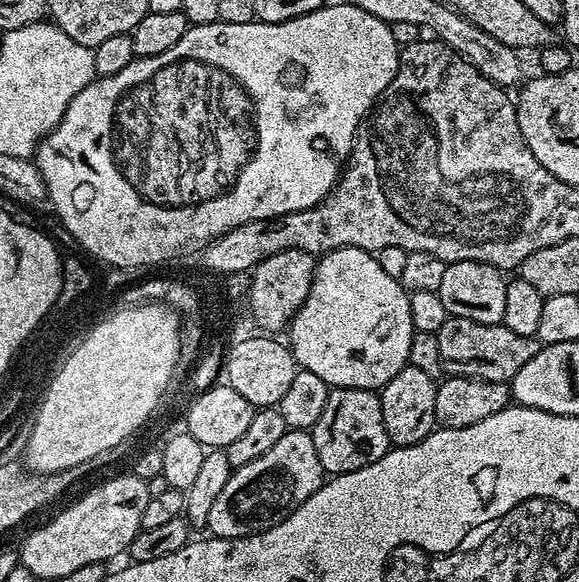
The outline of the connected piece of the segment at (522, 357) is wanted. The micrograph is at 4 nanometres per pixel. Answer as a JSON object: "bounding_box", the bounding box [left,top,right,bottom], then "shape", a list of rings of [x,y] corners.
{"bounding_box":[436,315,539,384],"shape":[[[446,315],[443,326],[436,332],[439,358],[449,376],[474,376],[477,380],[490,380],[504,384],[512,382],[515,374],[535,358],[539,347],[536,336],[515,334],[505,324],[480,324],[471,318]]]}

